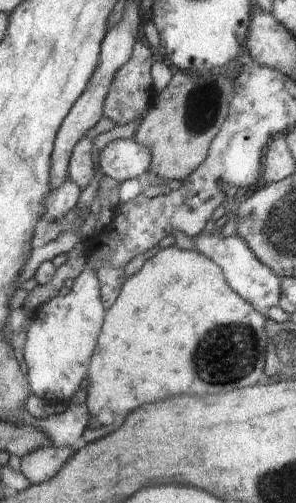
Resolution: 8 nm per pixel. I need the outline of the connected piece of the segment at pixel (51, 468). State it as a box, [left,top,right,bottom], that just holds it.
[21,446,74,485]

